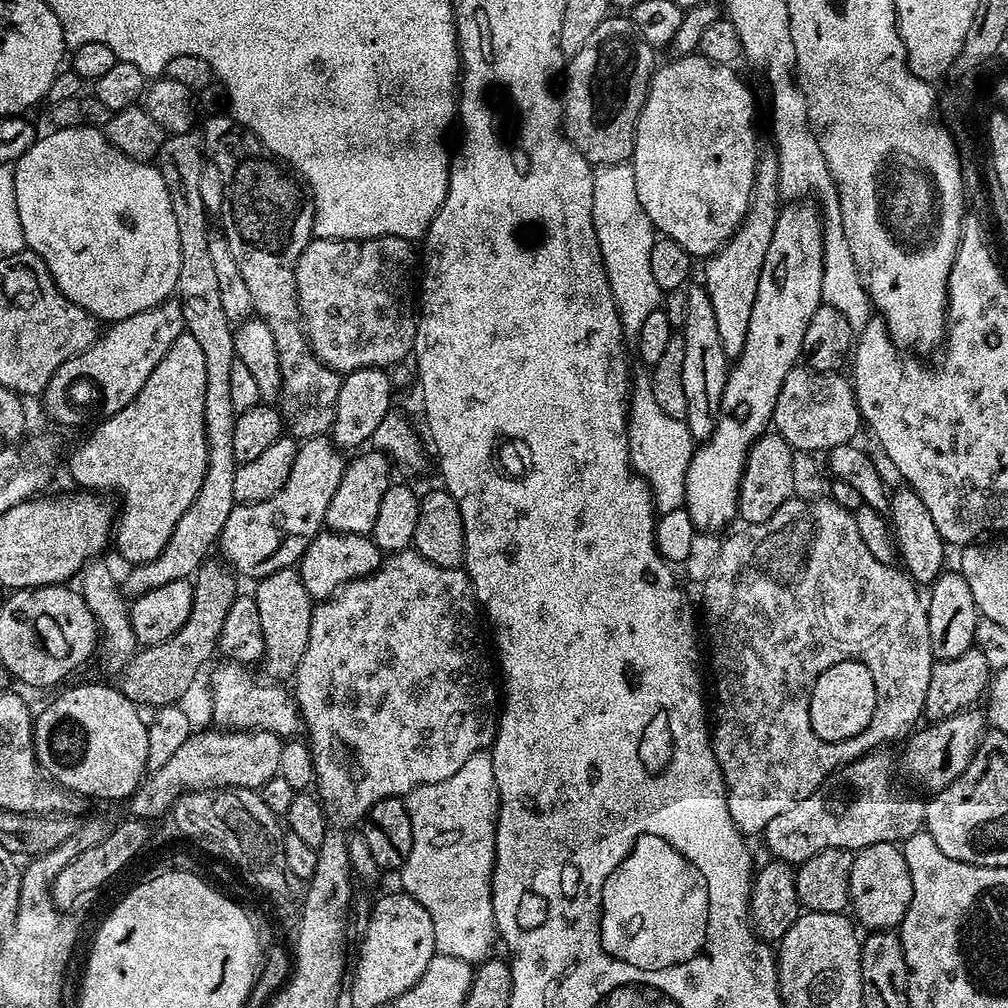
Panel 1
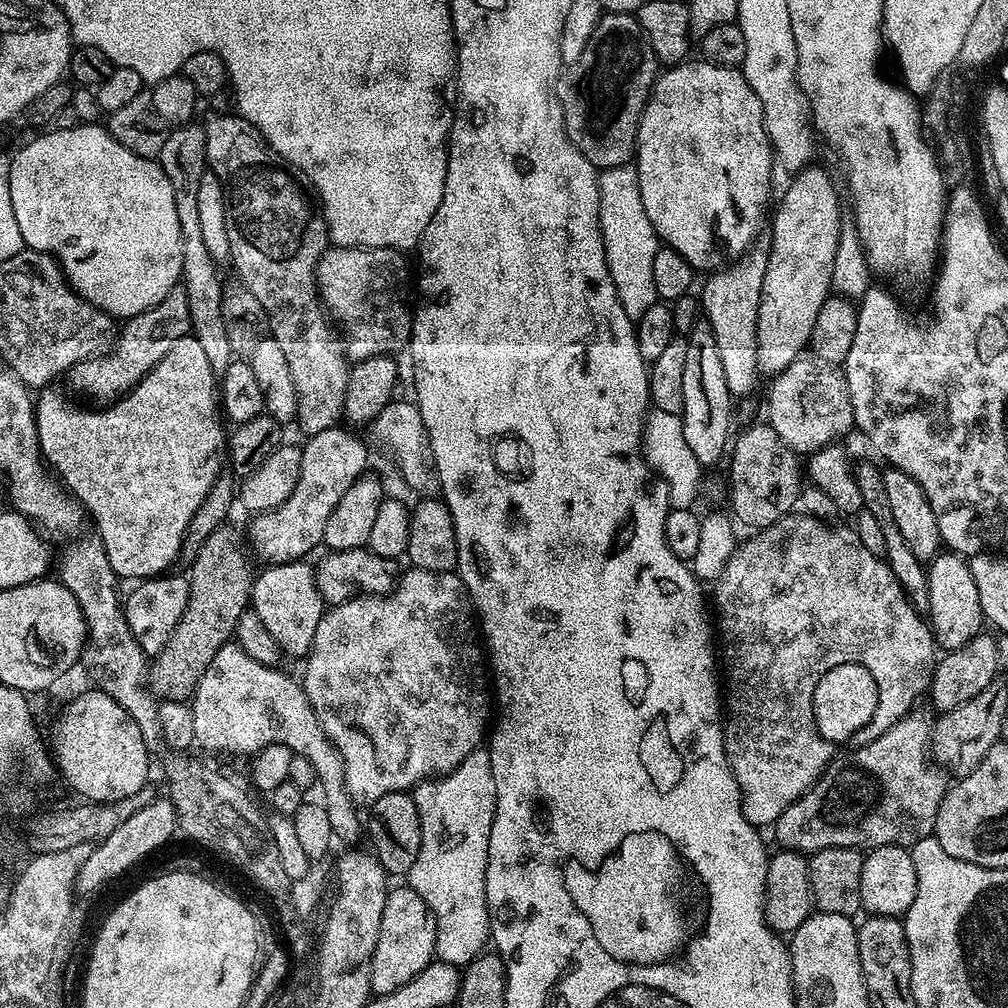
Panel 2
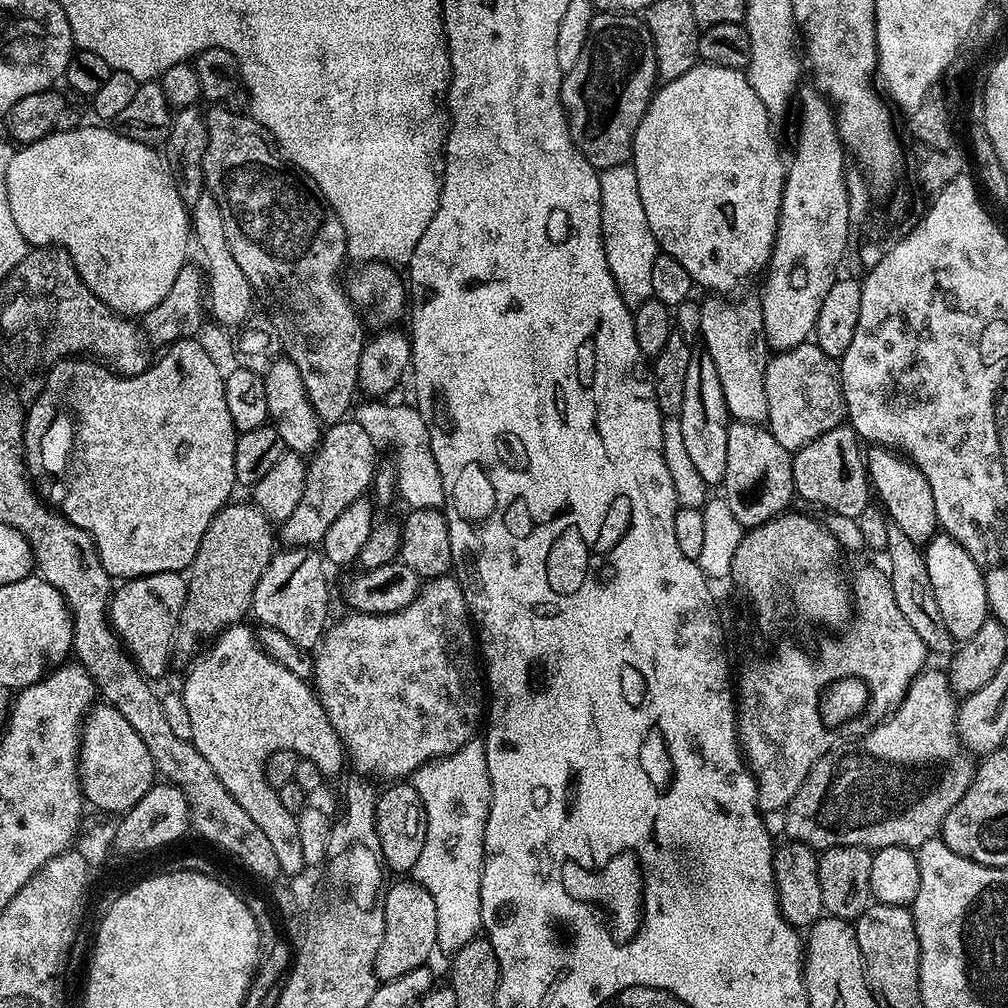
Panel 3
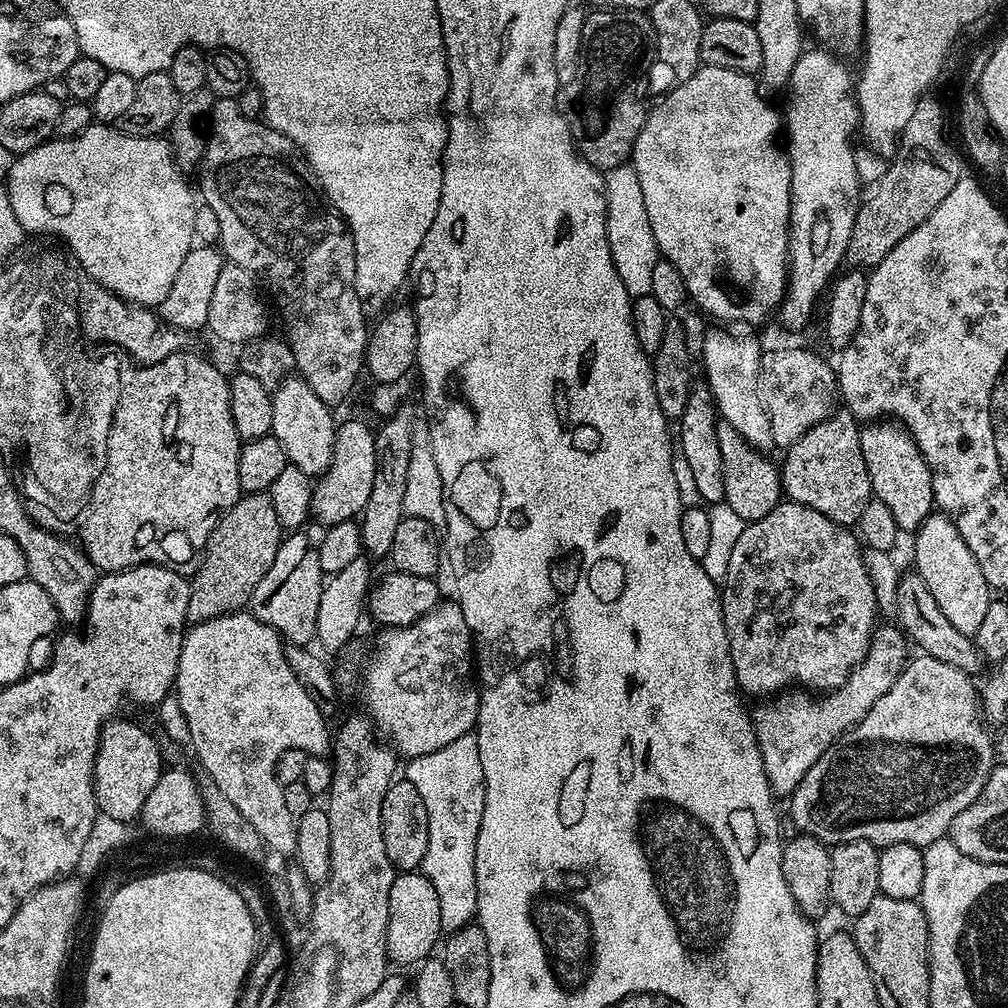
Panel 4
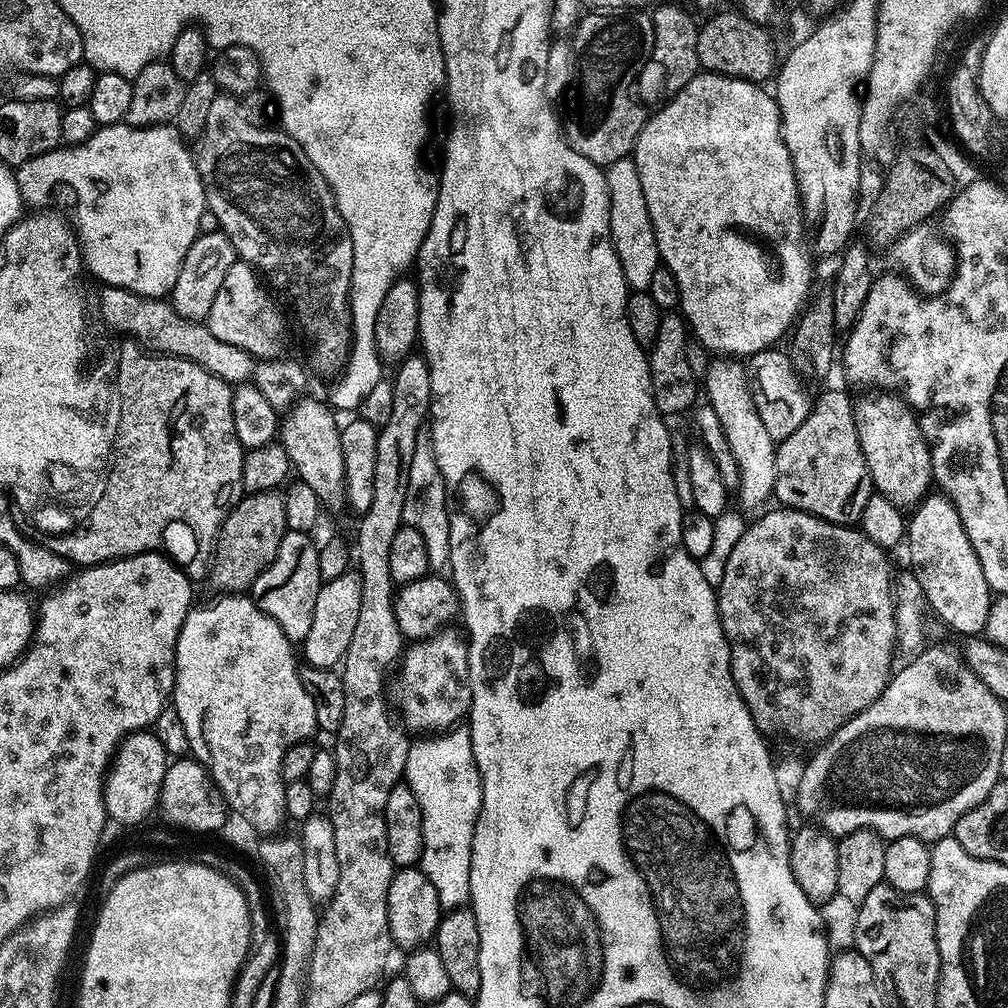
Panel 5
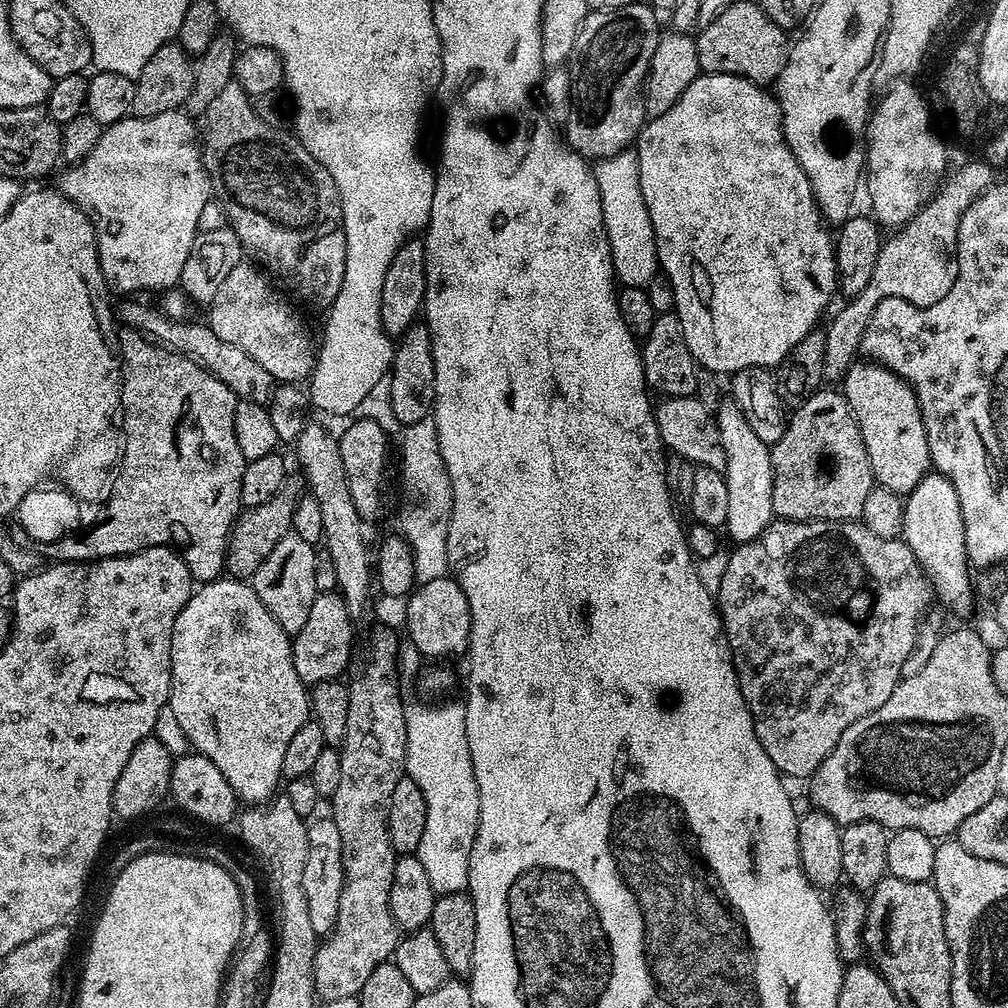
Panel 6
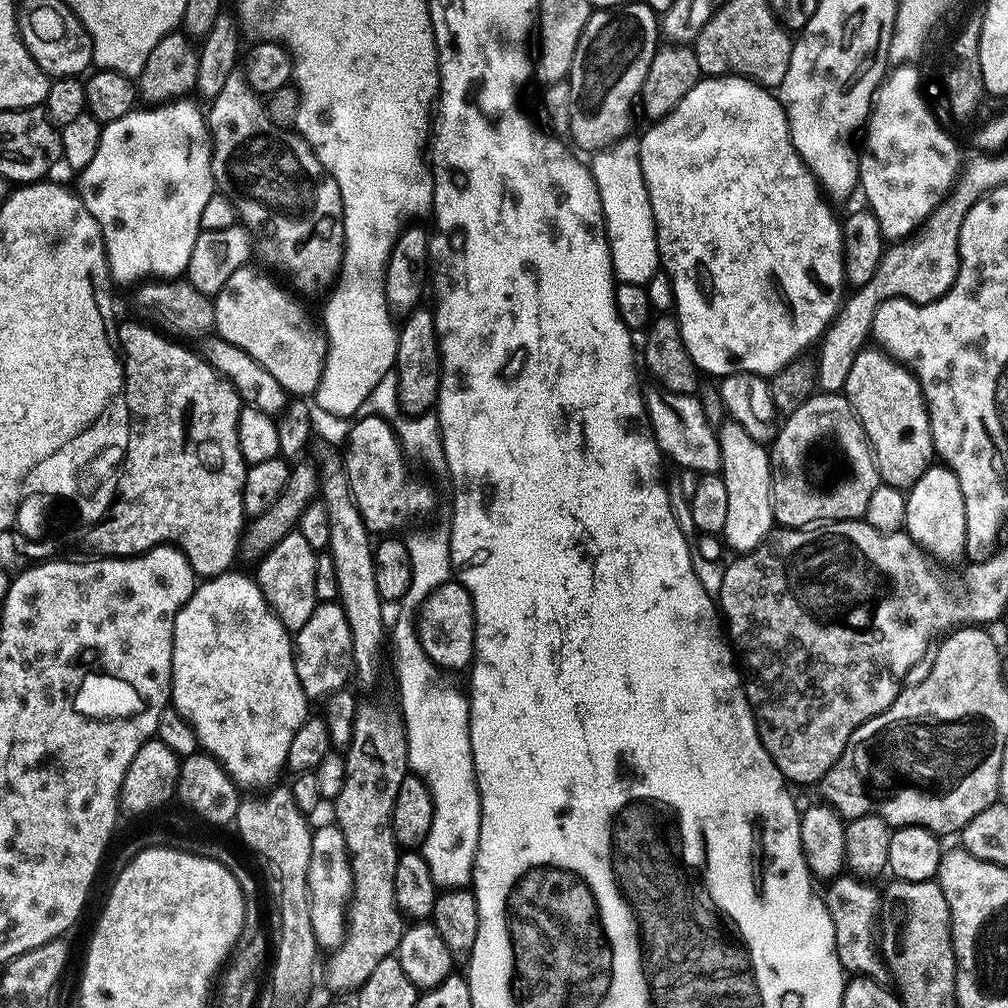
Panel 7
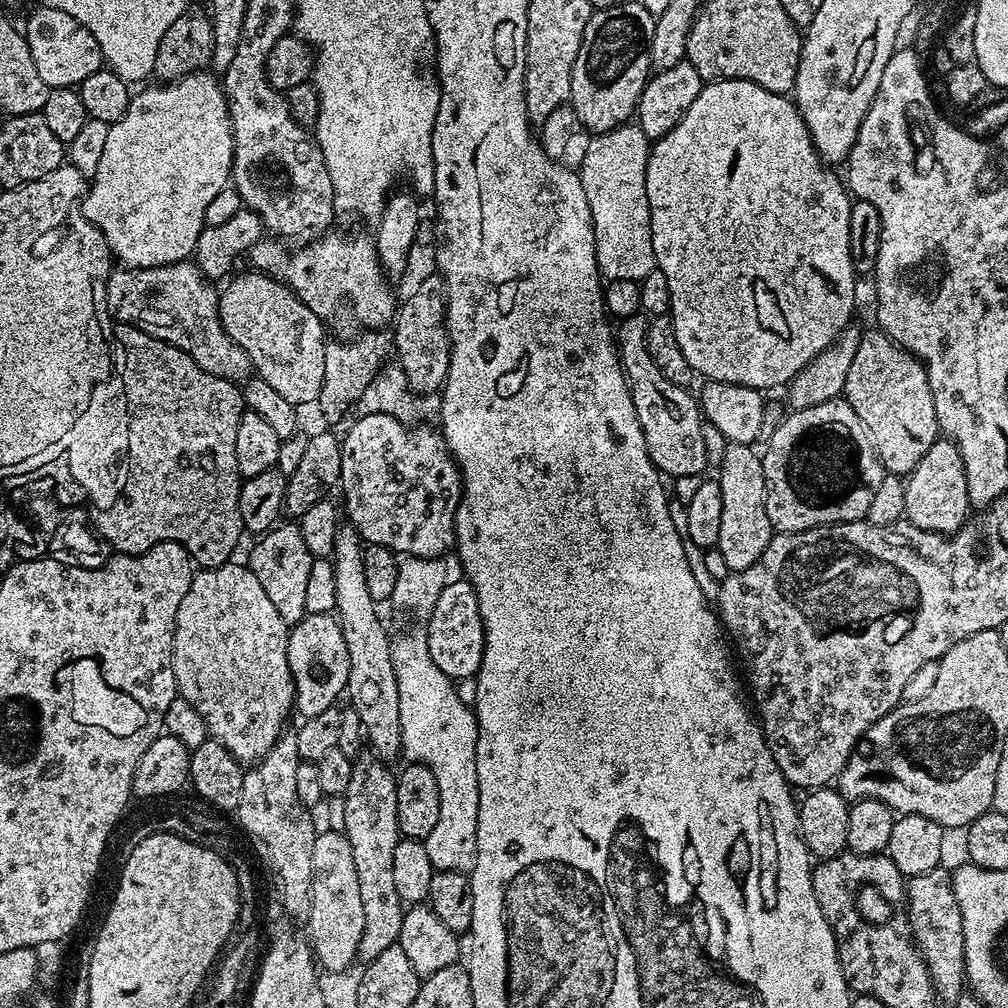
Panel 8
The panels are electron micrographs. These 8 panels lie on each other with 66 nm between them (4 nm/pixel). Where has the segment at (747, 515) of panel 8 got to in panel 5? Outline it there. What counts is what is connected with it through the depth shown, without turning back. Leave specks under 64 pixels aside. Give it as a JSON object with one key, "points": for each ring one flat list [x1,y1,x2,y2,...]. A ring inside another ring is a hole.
{"points":[[716,358,711,361,708,373,702,379,702,386,708,390,707,407,718,414,718,422,722,422,722,434,726,434,726,442,730,442,730,452,734,454,734,462,740,471,740,504,744,508,763,509,769,499,774,496,776,486,776,449,777,441,766,434,766,426,762,426,762,418,756,409,756,397,750,387,750,376,739,359]]}

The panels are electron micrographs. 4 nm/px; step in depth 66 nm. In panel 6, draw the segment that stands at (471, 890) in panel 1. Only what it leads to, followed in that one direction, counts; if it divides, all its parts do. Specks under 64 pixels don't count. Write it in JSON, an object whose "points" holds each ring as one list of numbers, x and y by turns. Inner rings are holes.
{"points":[[463,703,440,704,437,708,427,708,424,704,407,705,406,718,406,774,418,782,422,798,426,798,426,830,422,842,414,853,426,869,426,878,437,894,445,896,464,892,468,887,468,863,470,850,478,830,478,782,474,778,474,766,470,762,470,742,466,742,466,714]]}

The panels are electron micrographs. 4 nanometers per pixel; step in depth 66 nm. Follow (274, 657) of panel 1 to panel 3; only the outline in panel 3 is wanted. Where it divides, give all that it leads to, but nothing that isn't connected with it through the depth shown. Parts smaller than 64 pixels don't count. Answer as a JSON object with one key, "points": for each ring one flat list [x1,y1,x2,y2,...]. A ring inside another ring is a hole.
{"points":[[288,546,285,552,273,555,254,590,251,615,260,619,266,628,282,630,290,642,302,650,312,650,324,639,329,627,328,620,328,576,324,573,326,561,312,546]]}

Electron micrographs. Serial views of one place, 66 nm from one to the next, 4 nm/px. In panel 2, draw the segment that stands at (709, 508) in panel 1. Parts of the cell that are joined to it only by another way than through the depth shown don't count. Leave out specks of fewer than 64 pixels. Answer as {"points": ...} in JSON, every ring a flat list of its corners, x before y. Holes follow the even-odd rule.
{"points":[[809,166,803,170,797,171,792,180,792,185,784,192,784,197,780,200,780,205,775,205,774,211,770,216,770,239,772,245,768,251,768,265,766,266,766,278,762,278,762,302,758,306,758,366,760,372,765,377,771,378,777,376,790,362,794,362,809,347,812,331,814,330,814,321,818,318,818,310,822,310,822,302,826,302,830,293,833,291,832,275,834,274,834,254,838,254,838,242,840,241,840,230,842,221,840,221,840,196,836,193,836,188,832,185,832,180,817,166]]}

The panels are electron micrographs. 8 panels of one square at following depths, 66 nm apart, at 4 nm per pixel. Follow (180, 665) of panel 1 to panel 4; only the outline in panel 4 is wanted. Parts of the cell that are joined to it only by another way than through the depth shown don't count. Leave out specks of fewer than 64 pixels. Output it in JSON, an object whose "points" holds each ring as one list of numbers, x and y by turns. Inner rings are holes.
{"points":[[247,493,236,500,234,506,224,512,215,524,210,538,207,539,200,564,189,581,191,586,187,607,189,623,208,621,210,618,222,616,228,612,241,611,247,607,251,603,255,587,261,582,266,571,270,570,283,537,284,530,280,527,273,503,270,502,267,493]]}

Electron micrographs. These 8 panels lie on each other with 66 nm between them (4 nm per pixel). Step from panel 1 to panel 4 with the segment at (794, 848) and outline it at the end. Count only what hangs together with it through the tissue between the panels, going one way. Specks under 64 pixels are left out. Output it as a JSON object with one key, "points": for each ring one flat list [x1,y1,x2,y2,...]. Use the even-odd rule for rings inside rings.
{"points":[[917,655,917,660,909,659,904,667,900,669,900,676,874,702,874,706,853,728,848,729,839,740,833,742,828,749,810,766,806,778,790,794,792,800,792,824,797,833,805,836,818,838,824,844,835,846,842,842,854,842,855,840,869,840,877,848,888,848,892,844,913,844,918,849,925,849,930,842,938,842,945,839,951,833,954,818,982,794,982,786,986,786,986,778,992,773,994,765,998,760,998,744,994,739,991,727,982,719,982,701,978,695,977,685,972,685,973,677,960,668,950,666,950,662,940,662,933,656]]}

